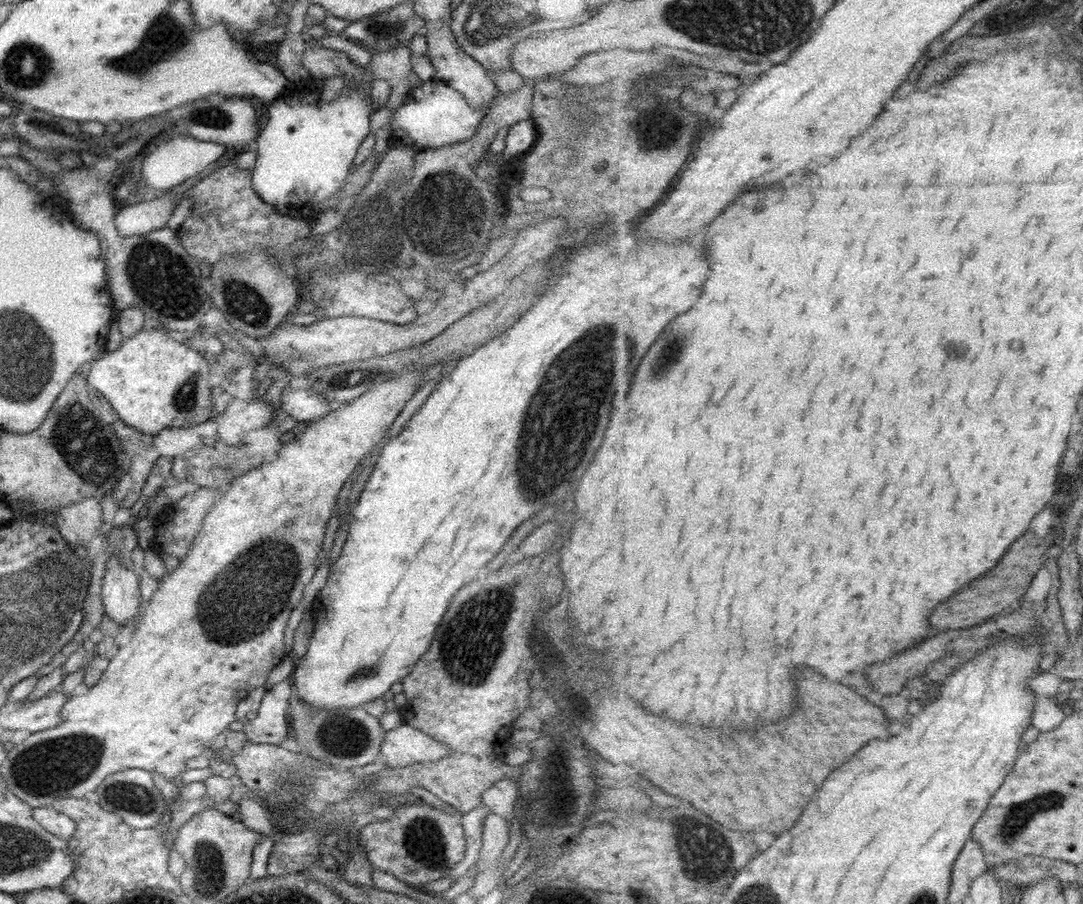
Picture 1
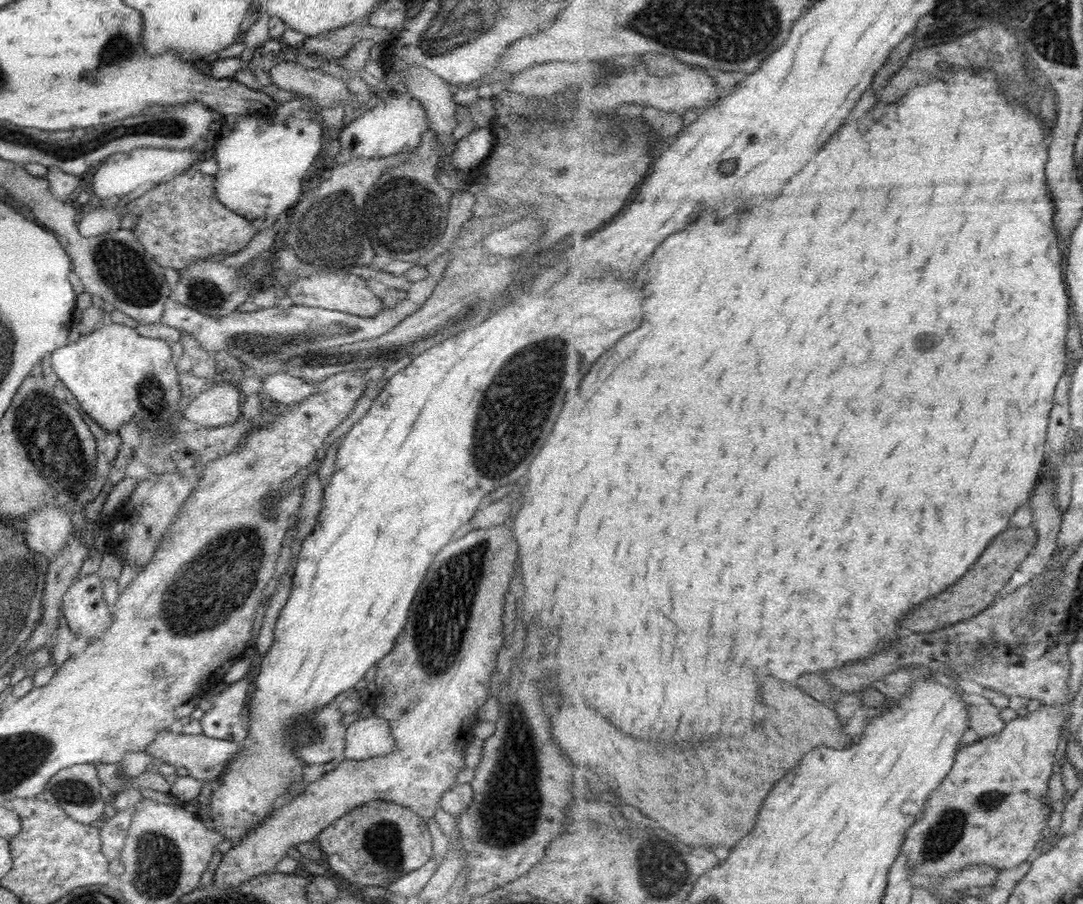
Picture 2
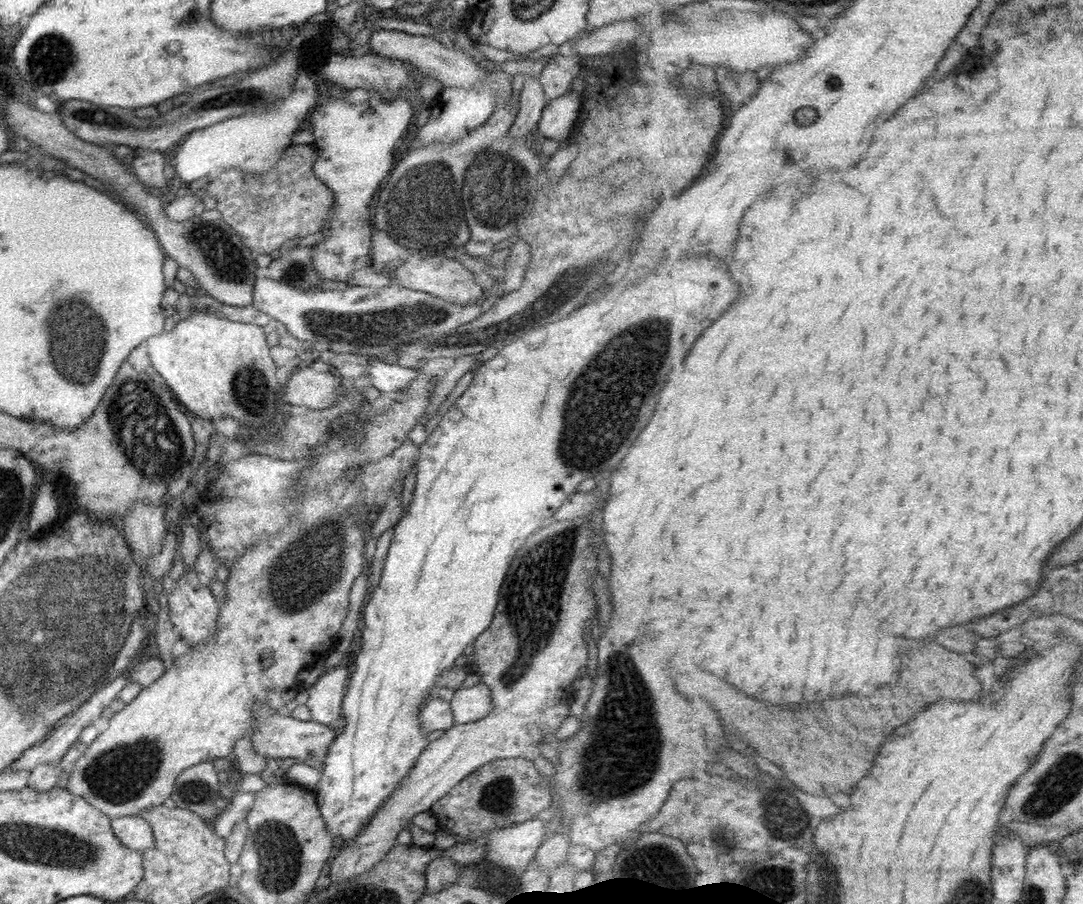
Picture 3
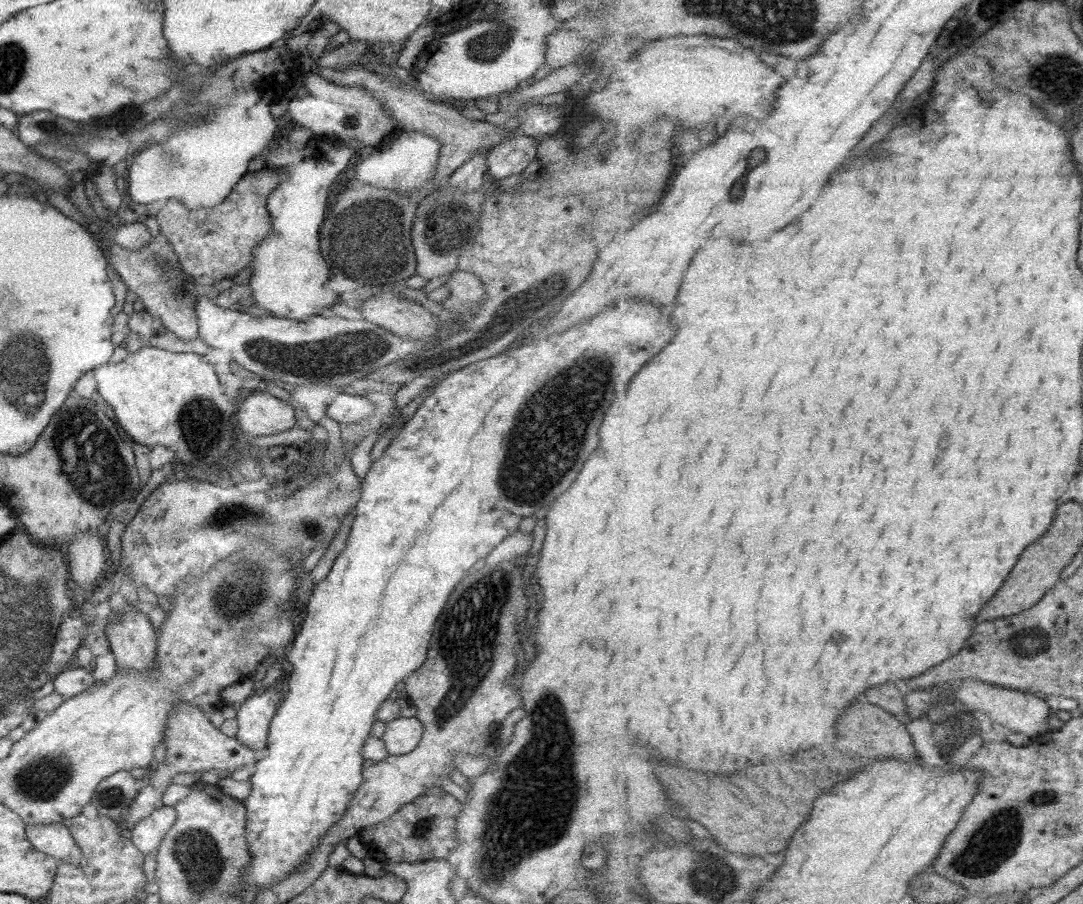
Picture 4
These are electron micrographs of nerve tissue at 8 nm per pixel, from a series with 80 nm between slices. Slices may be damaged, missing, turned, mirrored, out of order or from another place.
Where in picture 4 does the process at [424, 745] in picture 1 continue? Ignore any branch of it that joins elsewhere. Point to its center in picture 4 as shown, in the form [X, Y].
[400, 736]

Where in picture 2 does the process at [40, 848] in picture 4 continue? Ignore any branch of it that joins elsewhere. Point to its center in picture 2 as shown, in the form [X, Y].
[6, 825]

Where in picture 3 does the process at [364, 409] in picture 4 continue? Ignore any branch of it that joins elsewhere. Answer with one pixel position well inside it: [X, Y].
[385, 378]

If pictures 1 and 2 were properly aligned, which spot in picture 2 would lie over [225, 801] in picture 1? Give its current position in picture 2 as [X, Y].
[177, 797]

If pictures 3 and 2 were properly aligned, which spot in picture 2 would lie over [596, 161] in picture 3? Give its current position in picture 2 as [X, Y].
[507, 197]

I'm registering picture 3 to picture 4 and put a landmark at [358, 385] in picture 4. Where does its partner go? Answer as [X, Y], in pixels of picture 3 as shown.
[412, 357]

